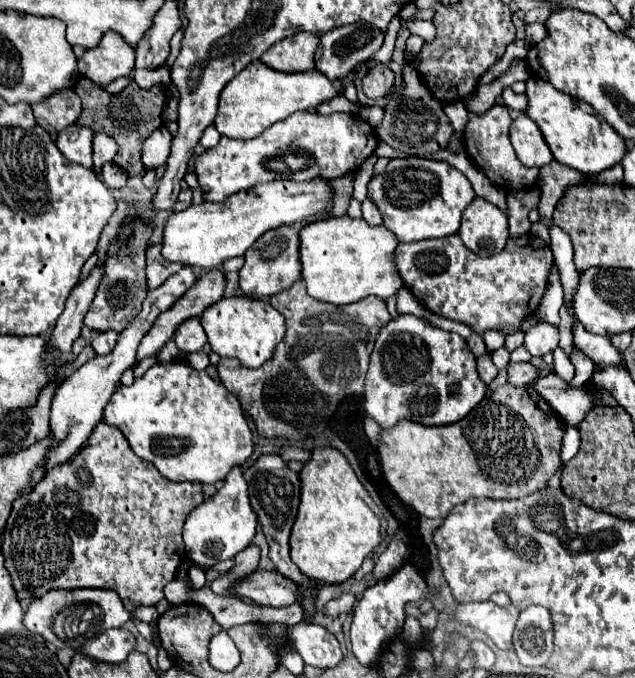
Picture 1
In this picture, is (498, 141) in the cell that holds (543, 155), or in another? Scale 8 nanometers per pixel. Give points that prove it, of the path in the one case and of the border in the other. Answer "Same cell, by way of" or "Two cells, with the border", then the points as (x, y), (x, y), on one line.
Two cells, with the border (513, 120), (509, 130), (509, 138), (520, 163), (526, 167), (537, 167), (539, 170)

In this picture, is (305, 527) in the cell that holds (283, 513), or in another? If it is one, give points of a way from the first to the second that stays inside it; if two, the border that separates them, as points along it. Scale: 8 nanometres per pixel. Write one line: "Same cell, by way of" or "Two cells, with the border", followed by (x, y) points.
Two cells, with the border (299, 473), (301, 497), (296, 522), (292, 527), (289, 538), (290, 557), (306, 577), (323, 582), (323, 584)

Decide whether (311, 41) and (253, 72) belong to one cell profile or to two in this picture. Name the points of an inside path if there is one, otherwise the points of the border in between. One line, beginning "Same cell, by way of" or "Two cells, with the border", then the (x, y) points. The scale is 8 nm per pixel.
Two cells, with the border (260, 59), (268, 67), (270, 67), (270, 69), (275, 69), (276, 71), (282, 73), (299, 73), (302, 71), (311, 71), (314, 67)

